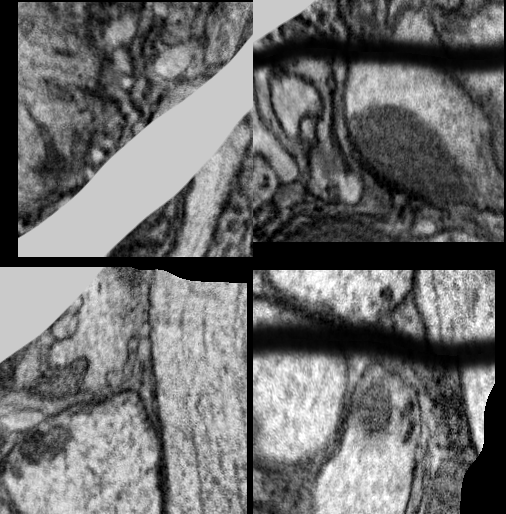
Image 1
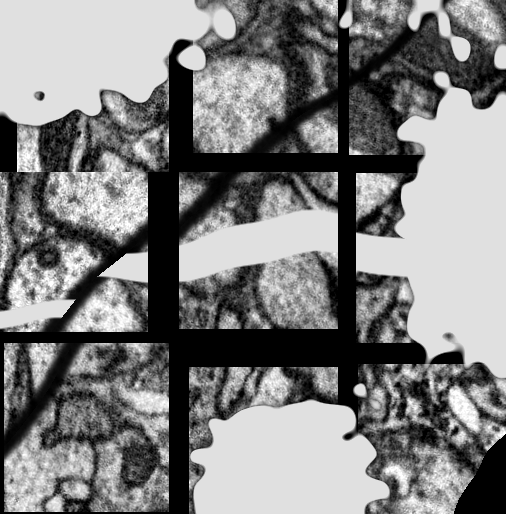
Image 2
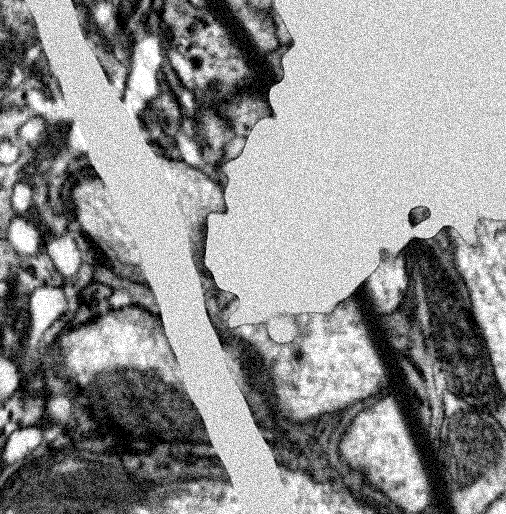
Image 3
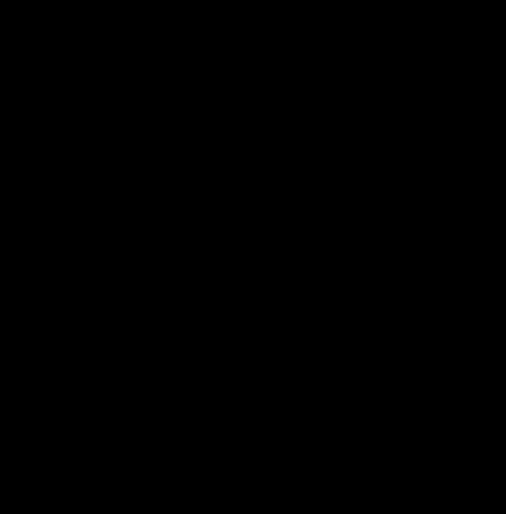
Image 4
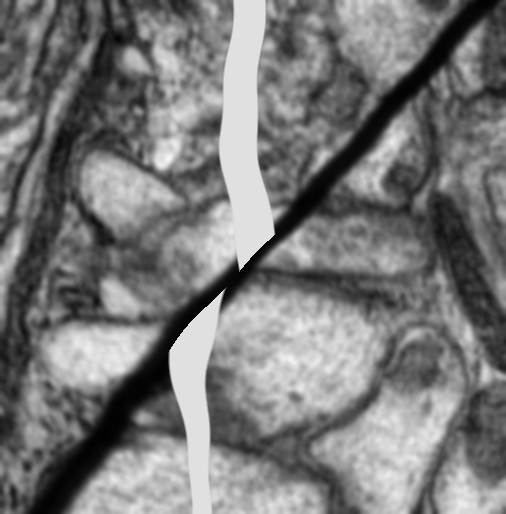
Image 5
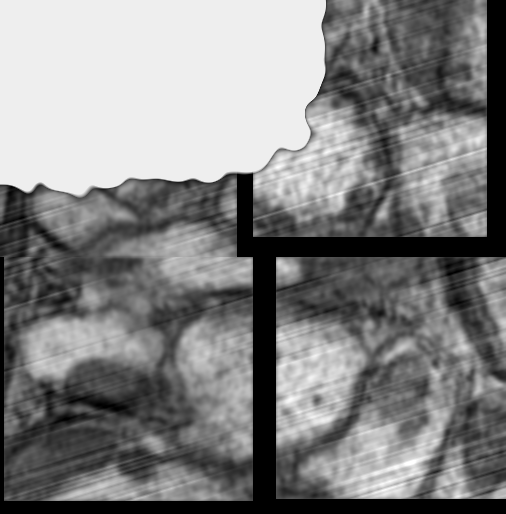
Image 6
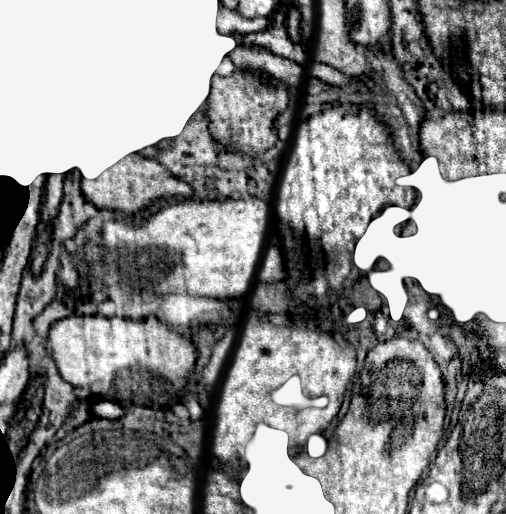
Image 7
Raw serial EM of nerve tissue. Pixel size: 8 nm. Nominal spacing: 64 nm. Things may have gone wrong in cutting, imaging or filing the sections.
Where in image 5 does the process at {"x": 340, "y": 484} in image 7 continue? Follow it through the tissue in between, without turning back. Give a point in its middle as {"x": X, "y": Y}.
{"x": 383, "y": 455}

